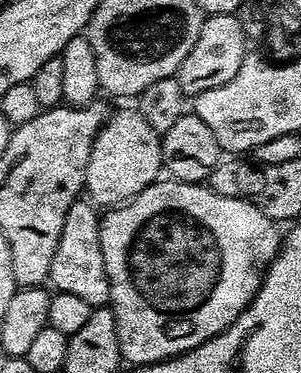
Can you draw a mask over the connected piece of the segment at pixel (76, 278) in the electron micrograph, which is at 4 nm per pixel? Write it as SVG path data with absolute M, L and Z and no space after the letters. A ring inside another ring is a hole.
M89 199L75 200L72 206L68 206L68 214L64 214L64 230L60 230L60 242L56 242L56 254L52 254L49 283L55 284L53 287L59 292L78 295L83 302L90 304L91 309L110 303L110 283L104 266L104 254L100 250L100 212Z

